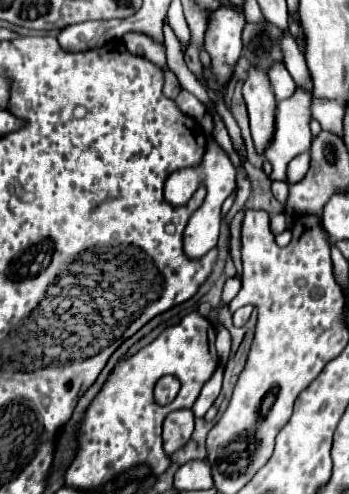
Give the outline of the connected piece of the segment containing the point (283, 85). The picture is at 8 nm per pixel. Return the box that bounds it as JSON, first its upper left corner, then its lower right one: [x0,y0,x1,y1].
[268,66,296,100]

